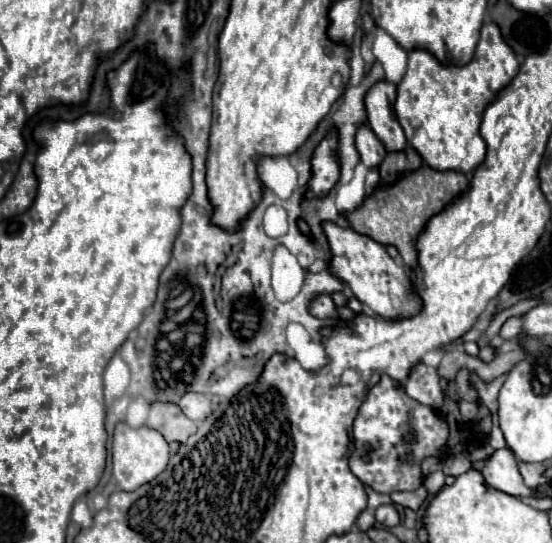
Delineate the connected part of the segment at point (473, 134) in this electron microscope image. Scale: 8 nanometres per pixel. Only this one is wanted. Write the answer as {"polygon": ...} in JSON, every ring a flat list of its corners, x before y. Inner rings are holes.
{"polygon":[[489,21,481,27,481,39,473,59,463,67,445,65,425,49,411,49,407,57,407,71,397,85,395,101,395,113,405,129,407,141,433,169,473,171,487,151,485,141,479,135,483,109,519,71,519,61,513,49,503,41,499,27]]}

